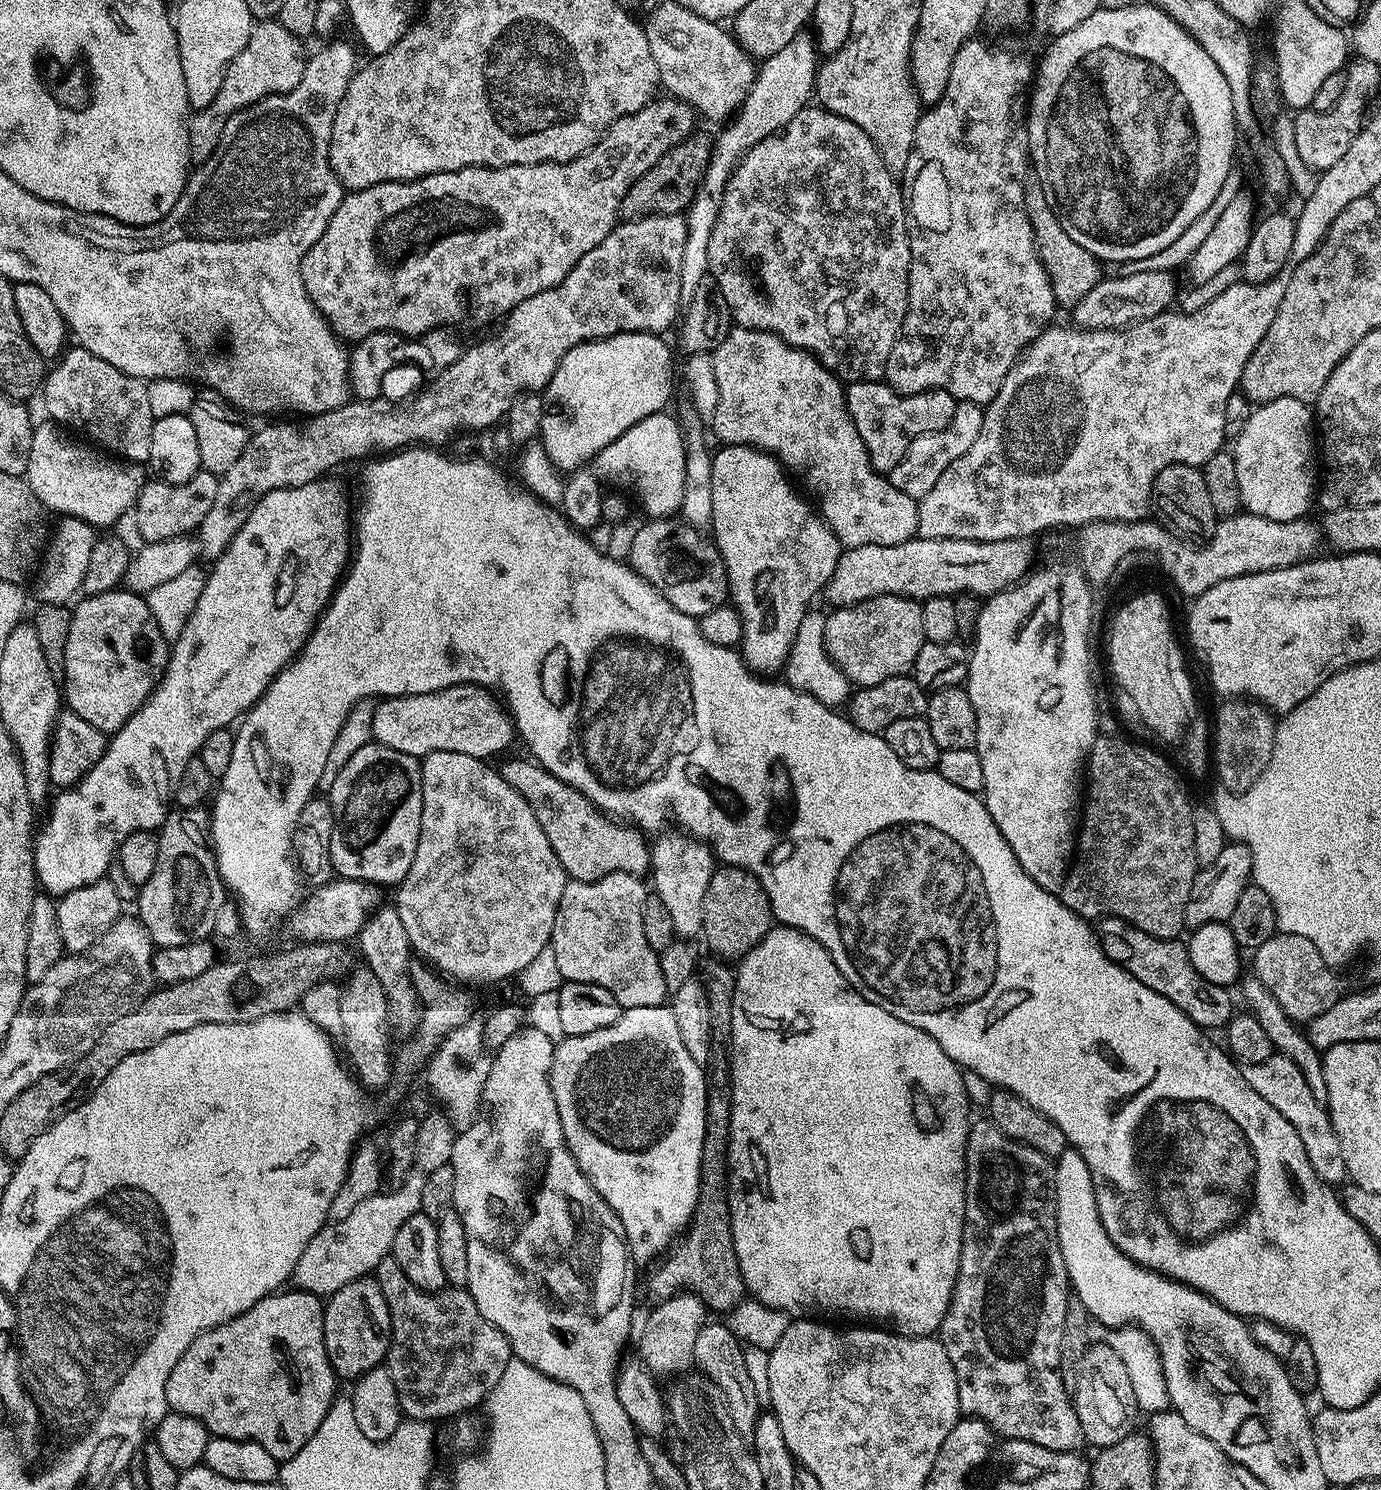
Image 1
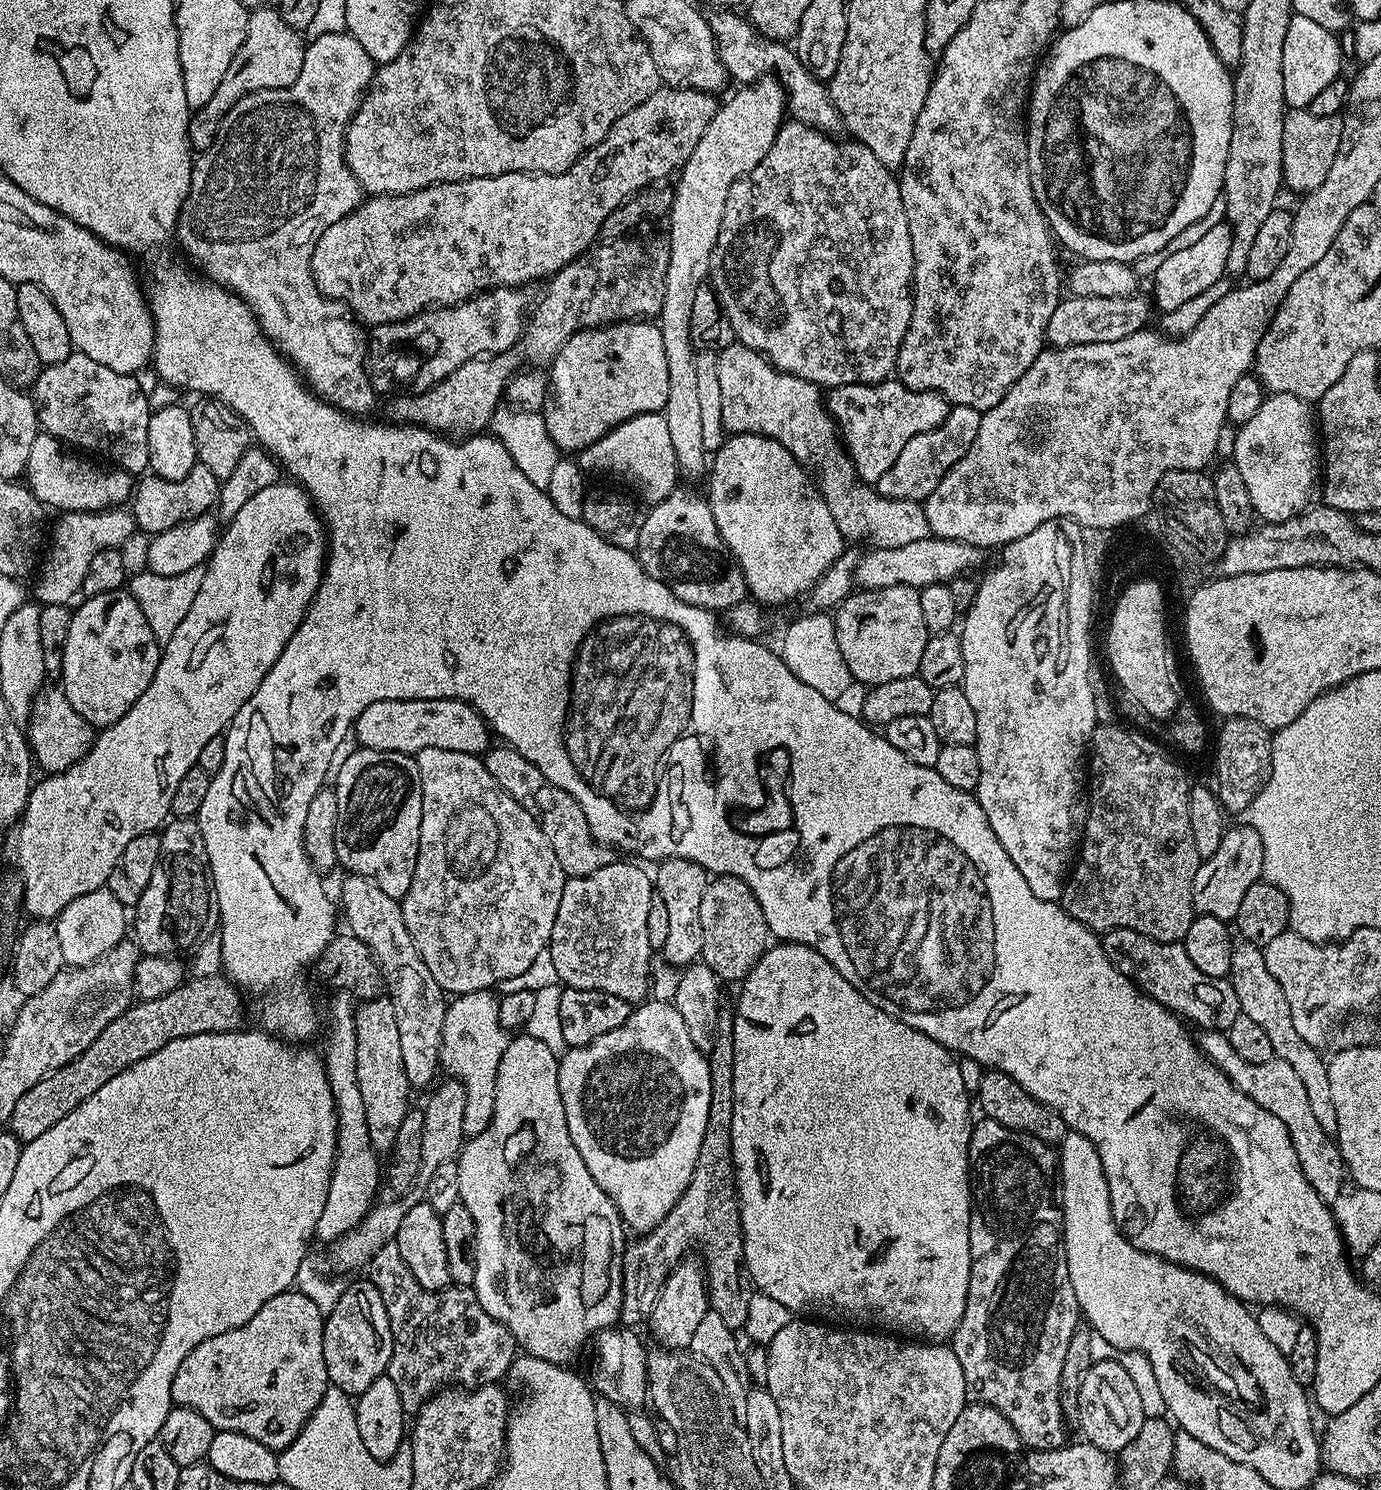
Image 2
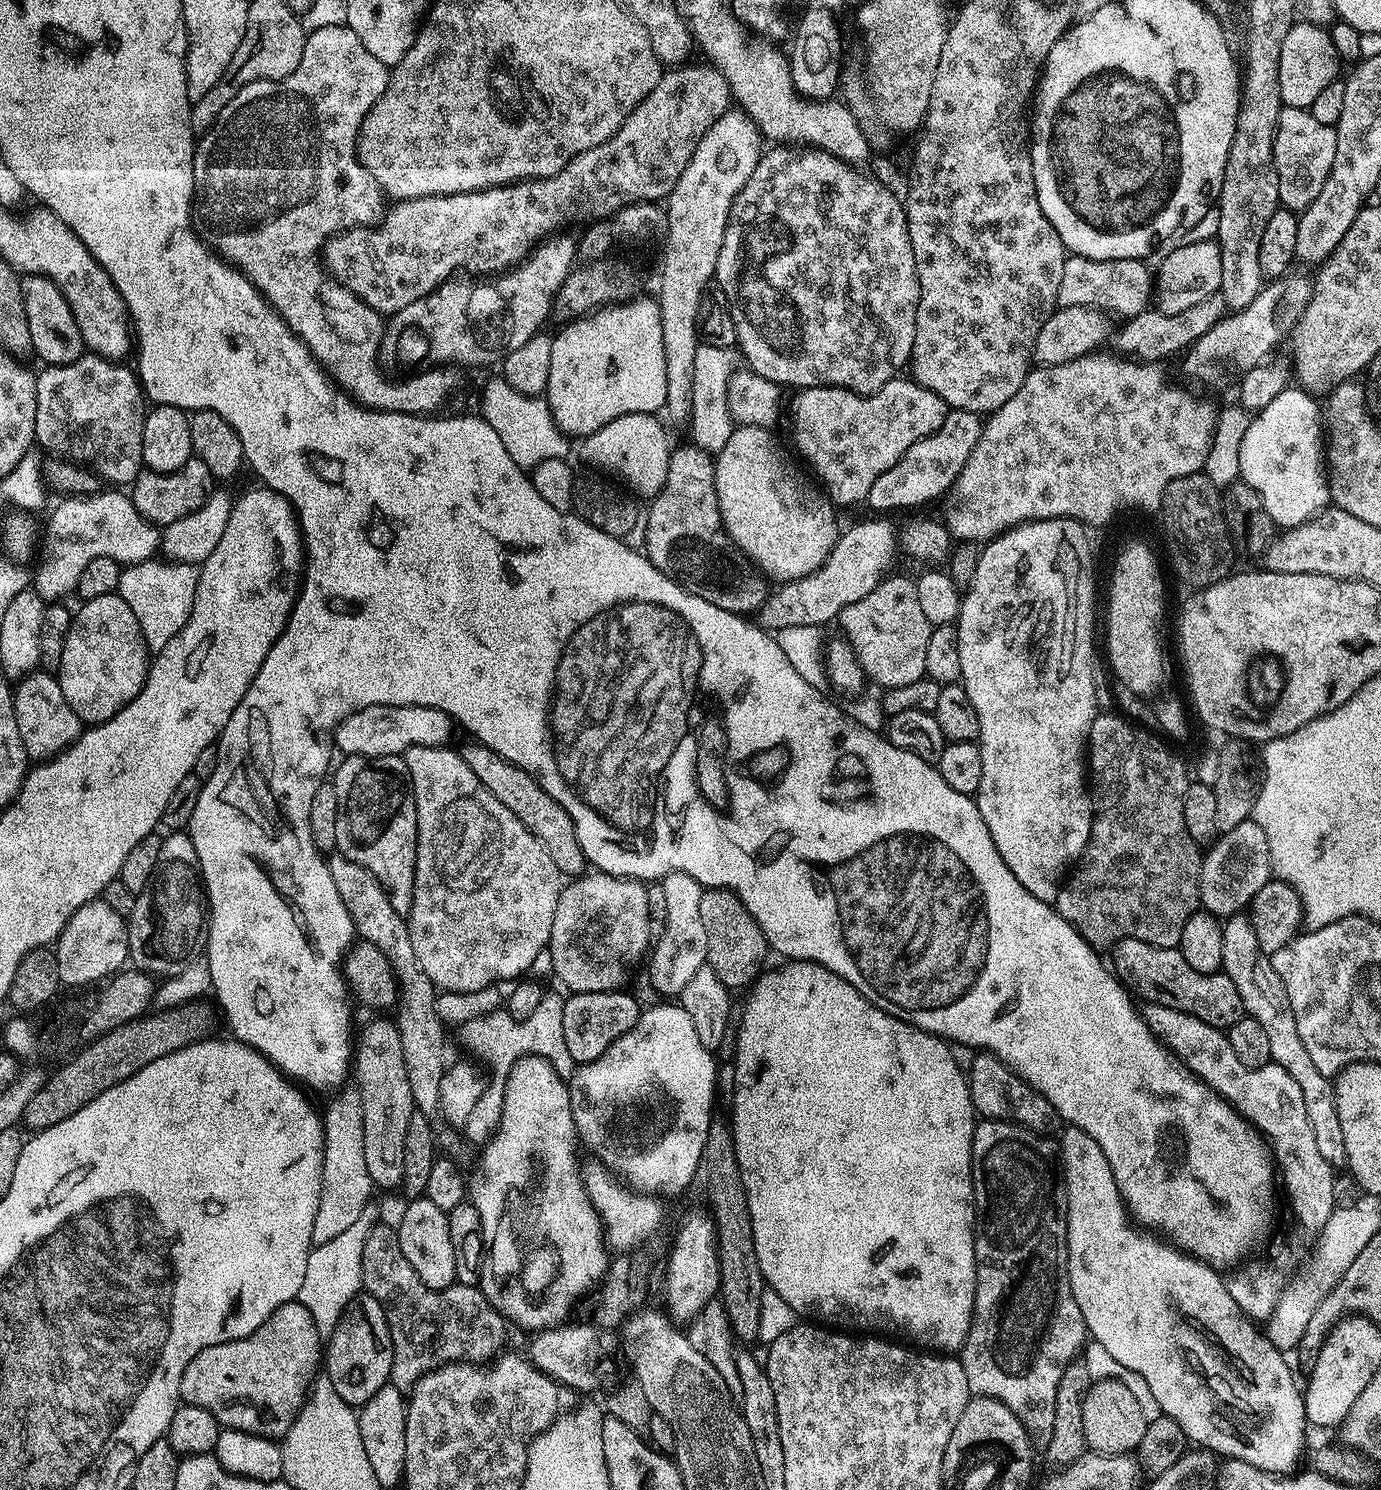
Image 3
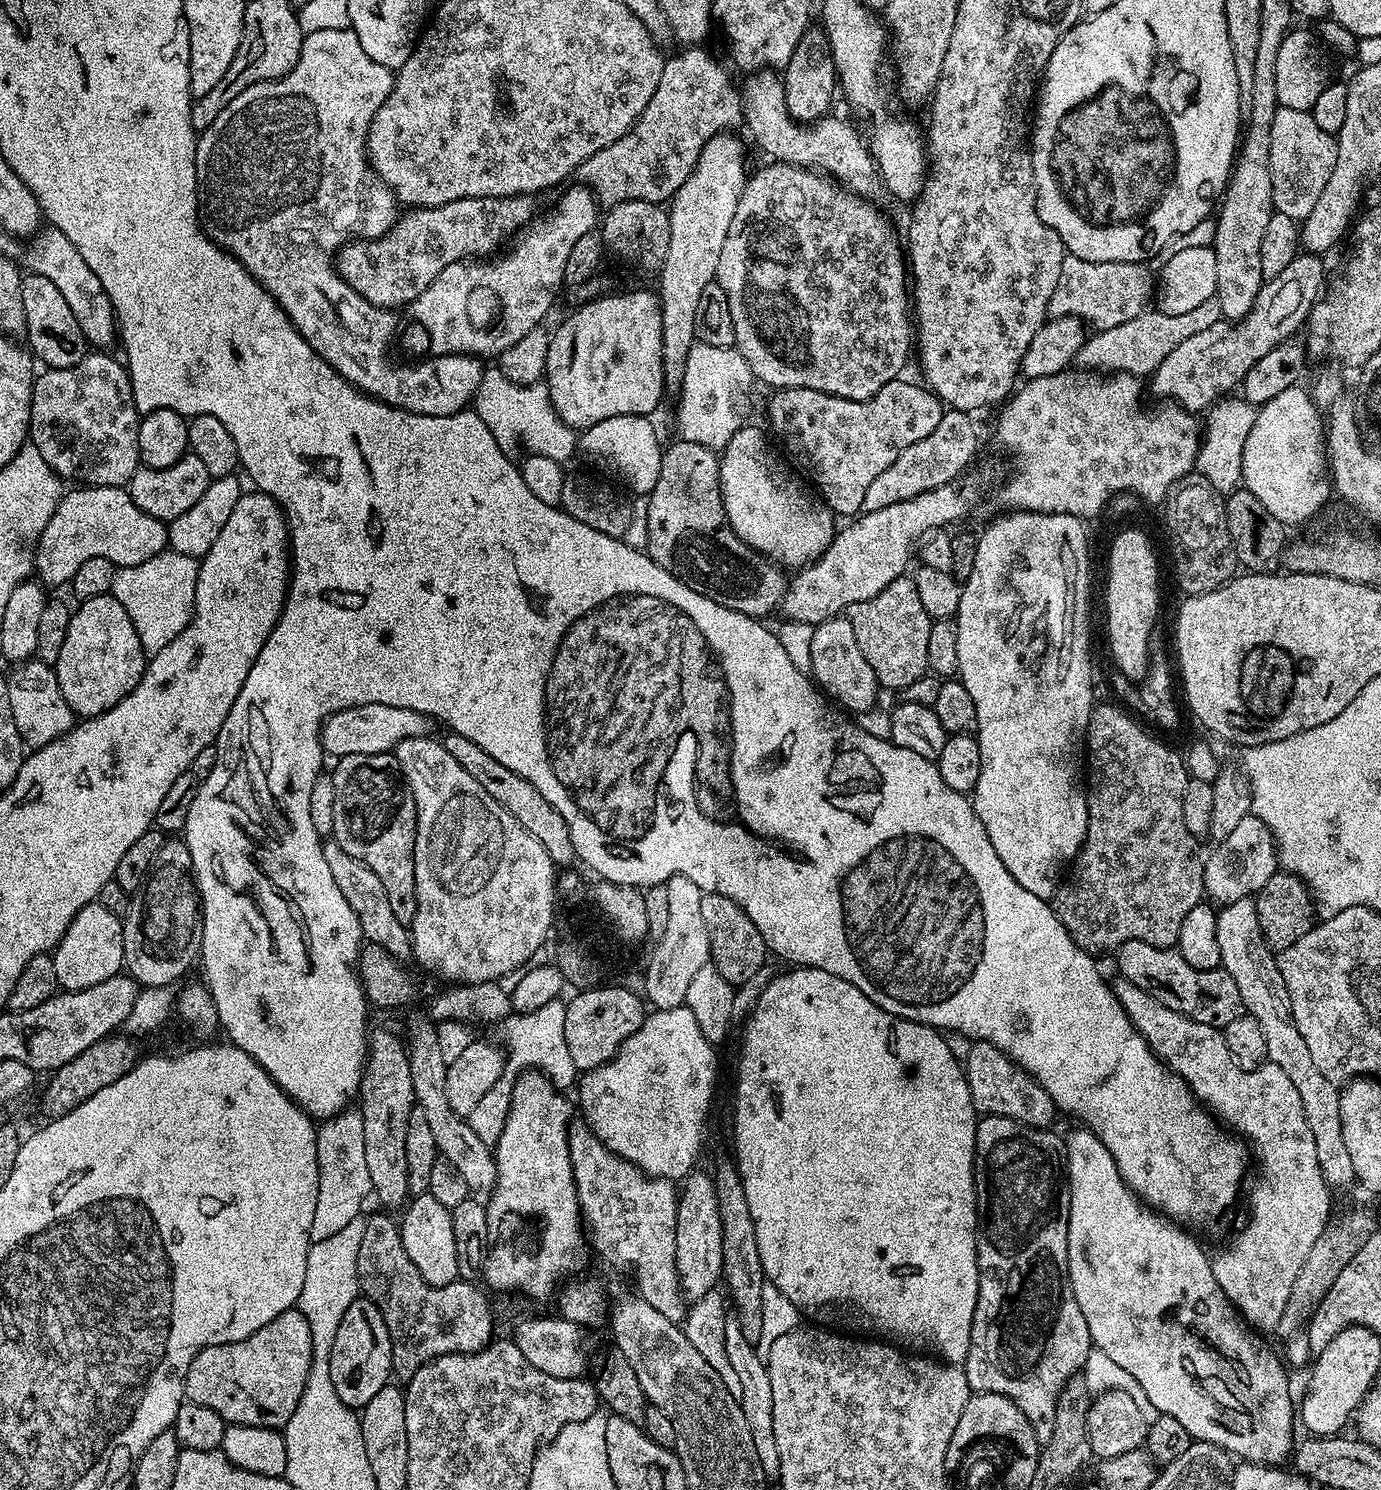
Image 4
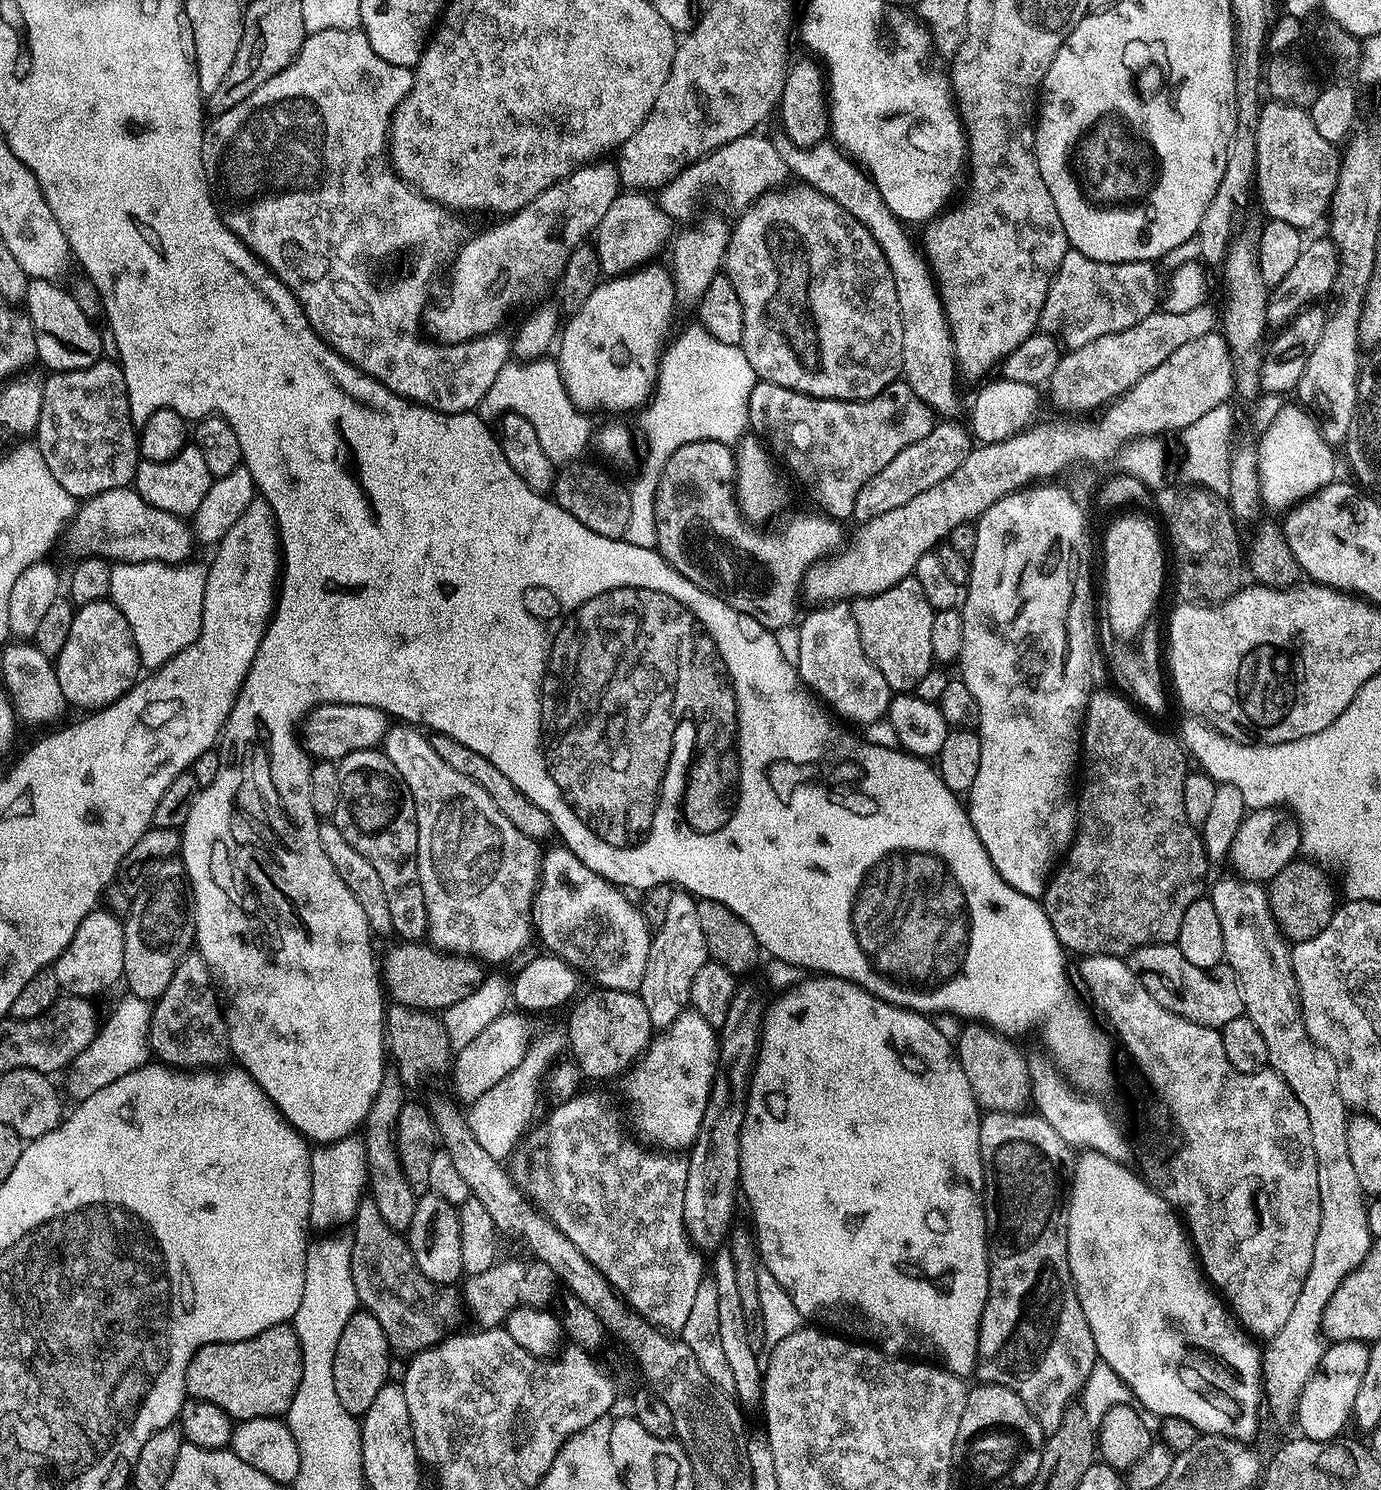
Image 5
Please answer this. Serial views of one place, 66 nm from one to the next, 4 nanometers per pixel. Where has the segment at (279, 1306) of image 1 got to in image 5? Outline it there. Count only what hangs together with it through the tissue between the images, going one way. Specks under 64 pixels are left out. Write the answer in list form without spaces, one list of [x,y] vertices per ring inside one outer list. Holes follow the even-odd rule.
[[[275,1324],[249,1340],[207,1344],[190,1358],[186,1392],[191,1399],[222,1406],[233,1421],[280,1418],[290,1410],[298,1382],[302,1382],[302,1350],[298,1334],[288,1324]]]

